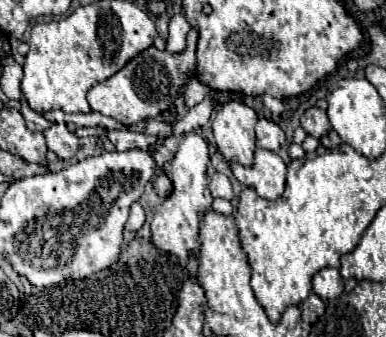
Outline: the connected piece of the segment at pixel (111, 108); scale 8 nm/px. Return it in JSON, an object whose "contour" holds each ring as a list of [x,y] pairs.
{"contour":[[[190,30],[186,48],[182,52],[160,52],[150,46],[132,58],[120,72],[110,76],[108,80],[96,84],[88,92],[88,102],[94,112],[110,116],[122,124],[134,124],[146,118],[154,118],[158,112],[164,112],[178,96],[180,88],[190,82],[196,68],[196,40],[198,34]]]}

